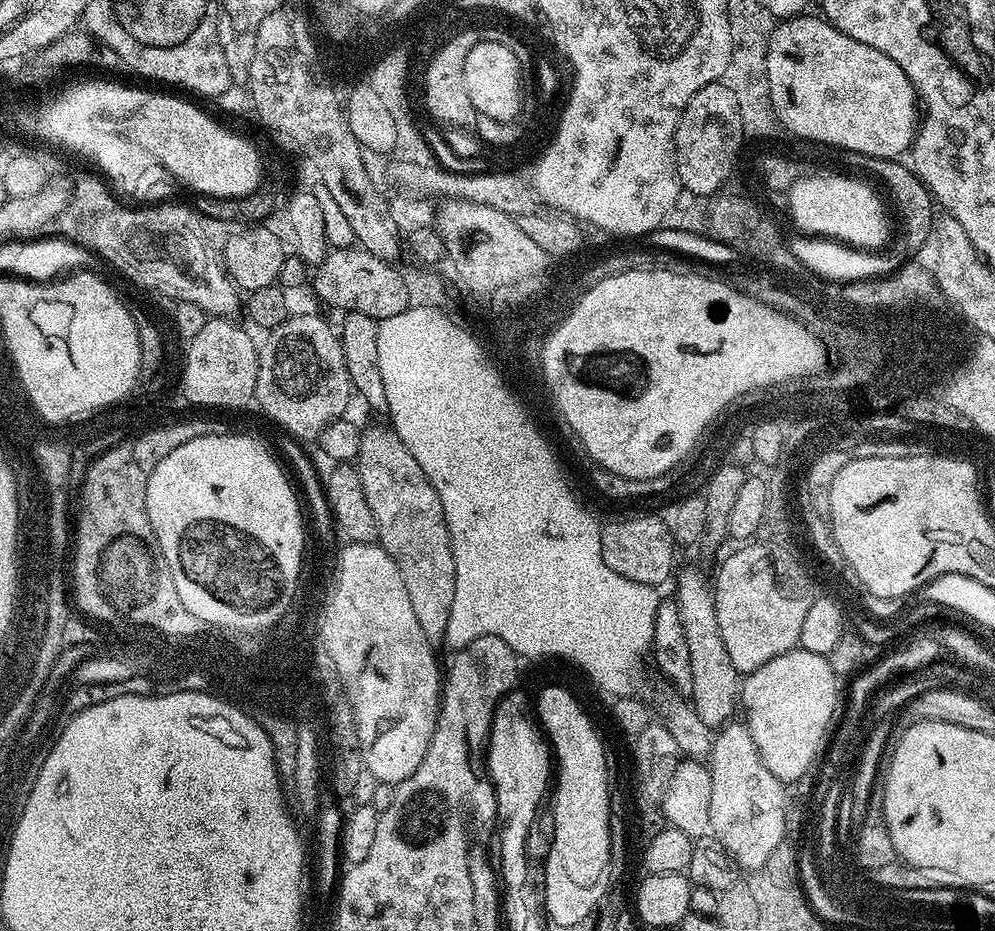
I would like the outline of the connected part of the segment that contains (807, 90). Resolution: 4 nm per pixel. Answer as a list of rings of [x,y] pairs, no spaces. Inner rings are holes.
[[[801,14],[792,16],[789,20],[779,21],[768,36],[766,74],[769,78],[769,100],[772,103],[772,114],[775,123],[777,125],[782,124],[788,131],[793,132],[796,136],[802,136],[806,140],[817,140],[820,144],[833,144],[834,147],[845,151],[848,151],[849,148],[860,148],[861,157],[876,155],[881,160],[903,157],[903,152],[905,155],[911,149],[912,142],[916,138],[918,97],[910,78],[906,78],[902,66],[898,66],[898,62],[894,62],[894,58],[882,54],[882,50],[875,48],[867,39],[842,34],[842,30],[838,30],[819,15],[816,15],[817,17],[808,15]]]

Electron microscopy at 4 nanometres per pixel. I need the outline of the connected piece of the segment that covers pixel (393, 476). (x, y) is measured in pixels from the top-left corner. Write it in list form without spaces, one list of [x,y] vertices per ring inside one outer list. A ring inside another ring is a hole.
[[[366,426],[361,433],[356,465],[366,502],[378,522],[377,543],[386,550],[402,574],[410,606],[417,615],[418,626],[422,628],[427,644],[433,648],[441,647],[454,602],[456,581],[452,541],[441,499],[430,486],[422,466],[389,427]]]

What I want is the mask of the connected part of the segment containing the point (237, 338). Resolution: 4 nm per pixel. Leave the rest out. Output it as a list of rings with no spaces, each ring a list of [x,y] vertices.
[[[209,317],[202,331],[189,341],[188,352],[184,360],[188,370],[181,370],[184,375],[184,394],[192,405],[197,408],[212,406],[214,408],[240,408],[243,404],[251,405],[256,395],[258,382],[258,366],[260,365],[260,349],[257,341],[252,341],[252,336],[240,324],[231,324],[233,321],[223,317]]]

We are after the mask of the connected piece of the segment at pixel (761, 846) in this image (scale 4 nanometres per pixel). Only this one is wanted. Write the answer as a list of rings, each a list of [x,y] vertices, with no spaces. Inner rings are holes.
[[[734,723],[724,724],[712,741],[710,832],[722,842],[722,846],[741,869],[760,870],[784,836],[786,820],[776,808],[785,802],[785,785],[778,778],[774,778],[770,770],[766,770],[750,738],[747,724]]]

